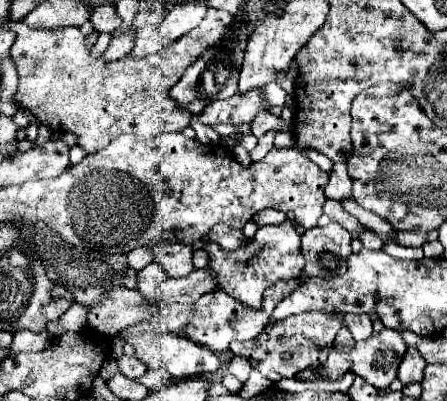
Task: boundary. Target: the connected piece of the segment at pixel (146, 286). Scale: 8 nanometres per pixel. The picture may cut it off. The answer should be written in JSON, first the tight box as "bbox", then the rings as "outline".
{"bbox":[136,262,168,301],"outline":[[[150,262],[148,266],[144,266],[138,274],[136,274],[136,288],[138,292],[146,298],[147,301],[161,301],[164,297],[157,297],[156,288],[160,282],[164,282],[168,278],[168,274],[162,270],[162,266],[158,266],[156,262]]]}

